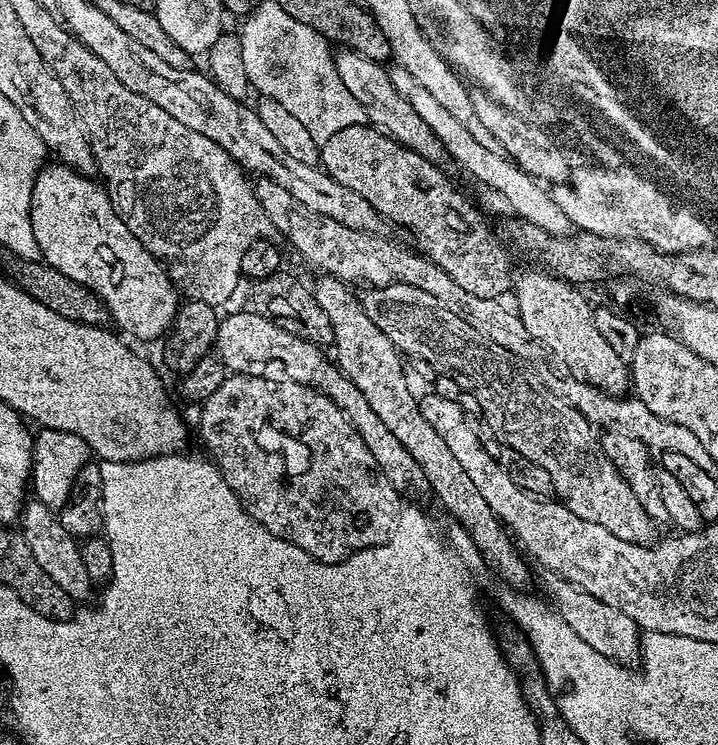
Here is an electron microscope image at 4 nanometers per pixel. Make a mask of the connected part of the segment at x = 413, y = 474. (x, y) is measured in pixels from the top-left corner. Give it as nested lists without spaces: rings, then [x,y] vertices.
[[[251,310],[245,312],[232,312],[227,317],[221,319],[216,331],[216,342],[214,345],[215,355],[220,360],[229,373],[241,376],[259,376],[267,374],[272,378],[283,378],[290,382],[298,382],[326,394],[348,416],[348,420],[358,430],[362,442],[370,449],[370,454],[374,454],[374,462],[382,466],[382,474],[390,478],[390,486],[402,494],[408,492],[425,491],[428,488],[426,478],[422,474],[422,466],[410,458],[406,446],[398,442],[394,435],[390,434],[389,428],[374,414],[373,407],[366,402],[366,397],[362,391],[347,377],[331,359],[323,356],[321,349],[312,344],[309,340],[304,340],[301,336],[296,336],[283,324],[276,323],[268,316],[259,316]]]

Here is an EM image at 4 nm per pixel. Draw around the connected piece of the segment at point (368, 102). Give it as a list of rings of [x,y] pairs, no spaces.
[[[347,50],[337,51],[335,58],[342,84],[346,86],[346,90],[350,90],[350,94],[354,94],[354,98],[364,108],[365,117],[375,127],[381,132],[387,132],[402,146],[414,150],[414,154],[422,154],[422,158],[426,158],[431,164],[440,164],[445,159],[442,142],[438,140],[434,130],[430,130],[430,126],[426,126],[426,122],[418,116],[414,106],[410,106],[410,102],[406,102],[406,98],[402,98],[402,94],[394,90],[388,77],[388,68],[381,61],[371,60],[362,54]]]

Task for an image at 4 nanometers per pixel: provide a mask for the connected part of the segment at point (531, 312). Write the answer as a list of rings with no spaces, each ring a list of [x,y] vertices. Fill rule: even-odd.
[[[539,270],[540,272],[524,272],[515,277],[514,293],[516,292],[515,311],[520,313],[522,322],[526,326],[533,338],[538,338],[538,342],[542,342],[542,346],[548,348],[549,353],[564,368],[574,374],[574,378],[578,378],[582,382],[586,382],[590,386],[598,386],[598,390],[608,392],[612,396],[622,396],[629,391],[630,388],[630,368],[622,359],[618,358],[618,353],[606,343],[606,338],[602,338],[602,334],[594,326],[592,321],[593,305],[588,304],[588,300],[583,296],[581,289],[577,285],[568,283],[567,280],[553,276],[547,270]]]

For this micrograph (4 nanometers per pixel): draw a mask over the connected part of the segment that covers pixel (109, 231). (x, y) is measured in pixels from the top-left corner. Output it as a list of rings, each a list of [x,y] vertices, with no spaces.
[[[49,163],[36,174],[30,206],[34,242],[38,242],[38,250],[47,264],[54,266],[54,270],[62,270],[66,278],[74,278],[74,282],[82,282],[82,286],[98,294],[109,313],[120,312],[120,320],[128,324],[130,335],[140,340],[156,340],[171,329],[178,307],[176,285],[154,254],[150,254],[150,250],[146,250],[146,246],[142,246],[142,242],[126,230],[126,222],[122,222],[120,215],[112,209],[107,191],[95,179],[81,176],[62,163]]]

